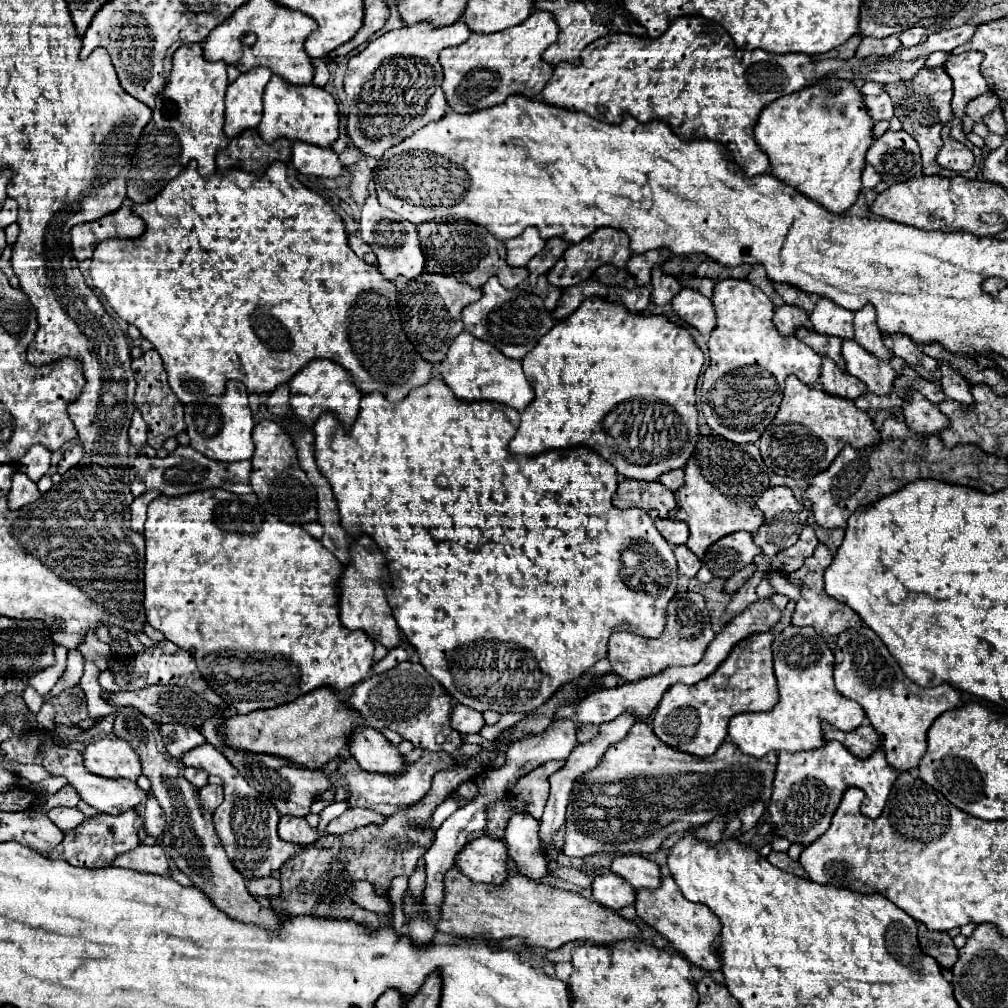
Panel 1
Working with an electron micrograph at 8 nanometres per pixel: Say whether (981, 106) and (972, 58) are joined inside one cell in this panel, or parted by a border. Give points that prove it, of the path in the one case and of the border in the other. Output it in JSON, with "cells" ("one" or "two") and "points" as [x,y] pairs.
{"cells":"two","points":[[965,115],[968,103],[970,103],[970,101],[973,101],[976,97],[982,95],[982,93],[988,92],[989,90]]}

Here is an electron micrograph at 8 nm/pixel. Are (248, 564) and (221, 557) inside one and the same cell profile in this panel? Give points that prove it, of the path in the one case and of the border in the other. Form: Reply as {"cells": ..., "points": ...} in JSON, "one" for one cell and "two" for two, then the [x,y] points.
{"cells":"one","points":[[235,565]]}

